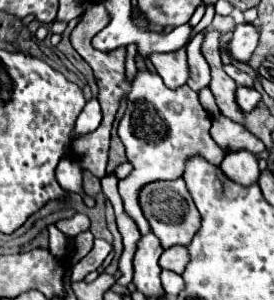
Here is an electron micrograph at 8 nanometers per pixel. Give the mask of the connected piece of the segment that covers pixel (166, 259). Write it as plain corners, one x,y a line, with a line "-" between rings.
182,245
168,247
168,249
164,249
162,255
160,255
160,267
162,267
162,269
176,271
176,273
182,273
188,261
190,261
190,259
188,259
188,251
186,251
186,247
182,247

